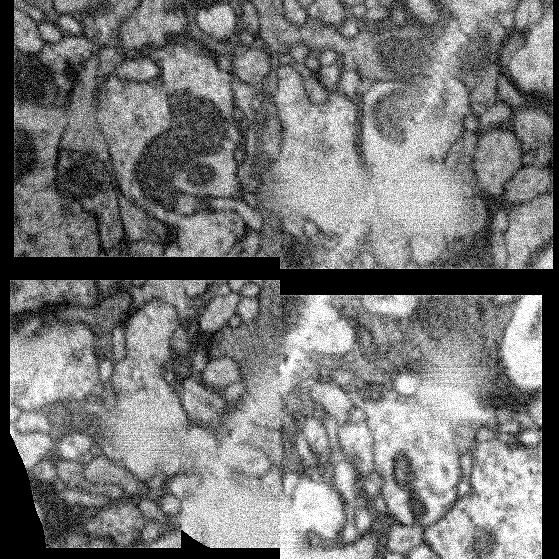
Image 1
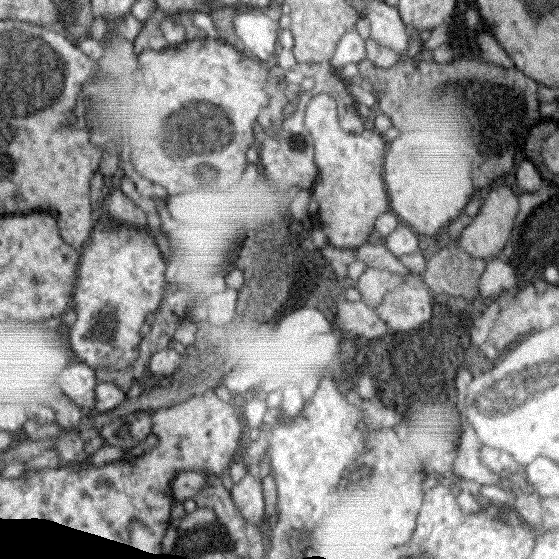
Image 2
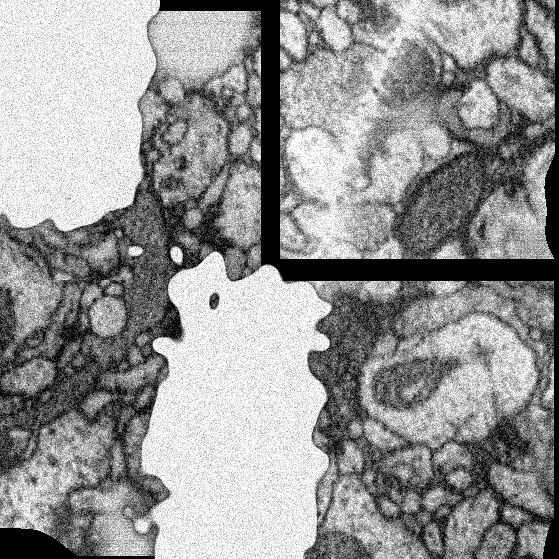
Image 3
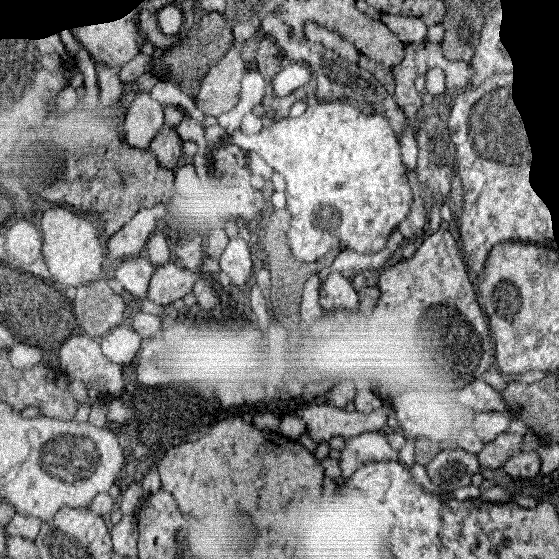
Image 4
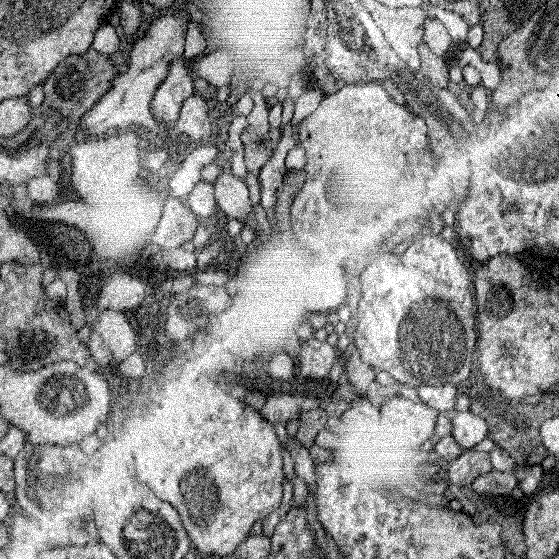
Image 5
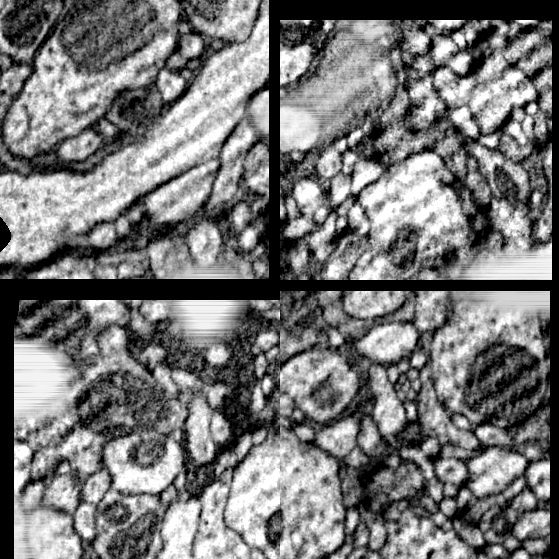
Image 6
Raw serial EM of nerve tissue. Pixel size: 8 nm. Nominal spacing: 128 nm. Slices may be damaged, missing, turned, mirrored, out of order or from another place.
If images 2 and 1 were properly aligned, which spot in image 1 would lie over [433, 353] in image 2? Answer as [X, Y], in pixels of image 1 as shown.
[447, 314]

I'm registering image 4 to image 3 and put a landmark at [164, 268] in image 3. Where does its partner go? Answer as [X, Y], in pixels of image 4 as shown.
[273, 297]

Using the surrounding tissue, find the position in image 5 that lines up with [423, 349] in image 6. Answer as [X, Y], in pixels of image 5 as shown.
[348, 300]

